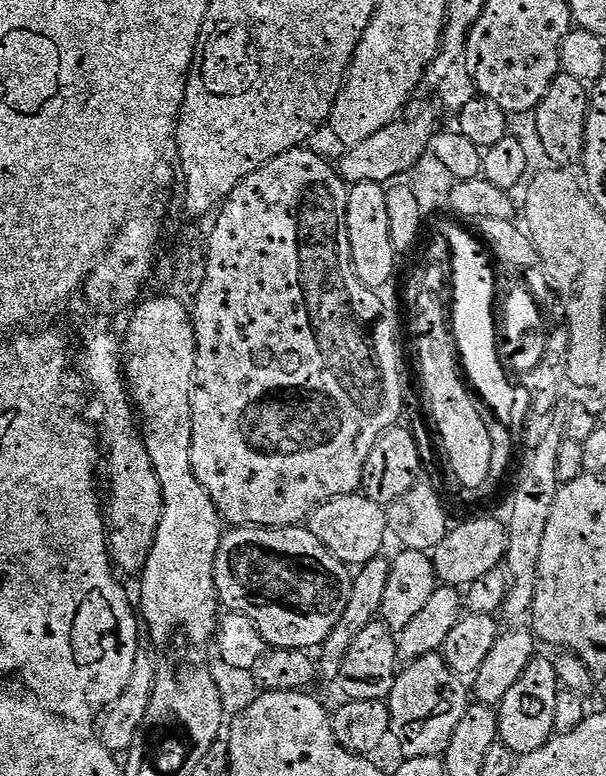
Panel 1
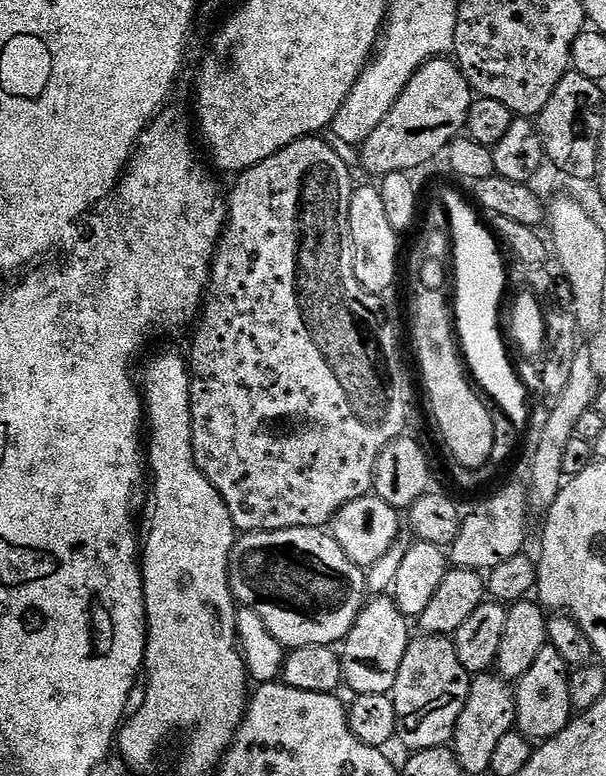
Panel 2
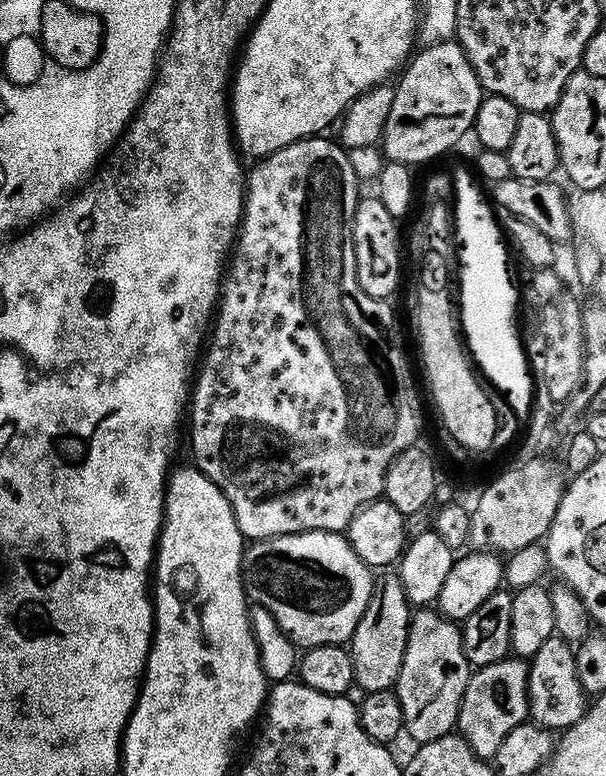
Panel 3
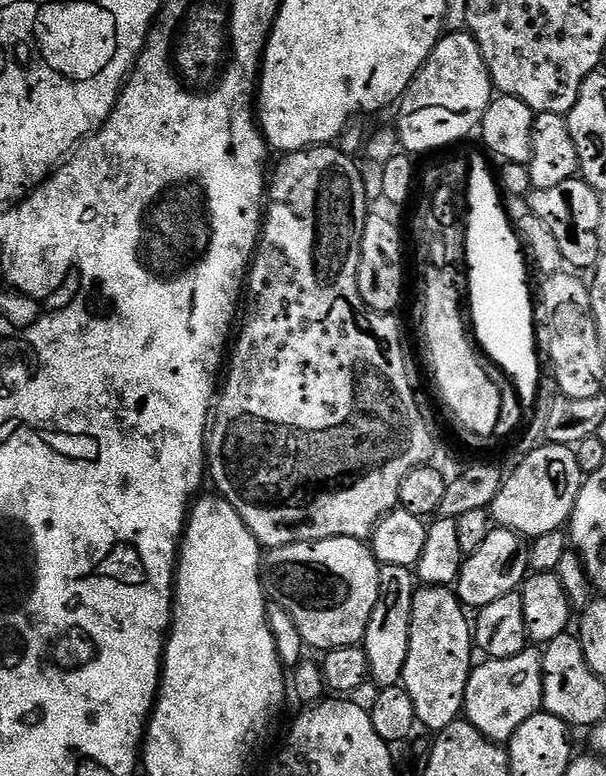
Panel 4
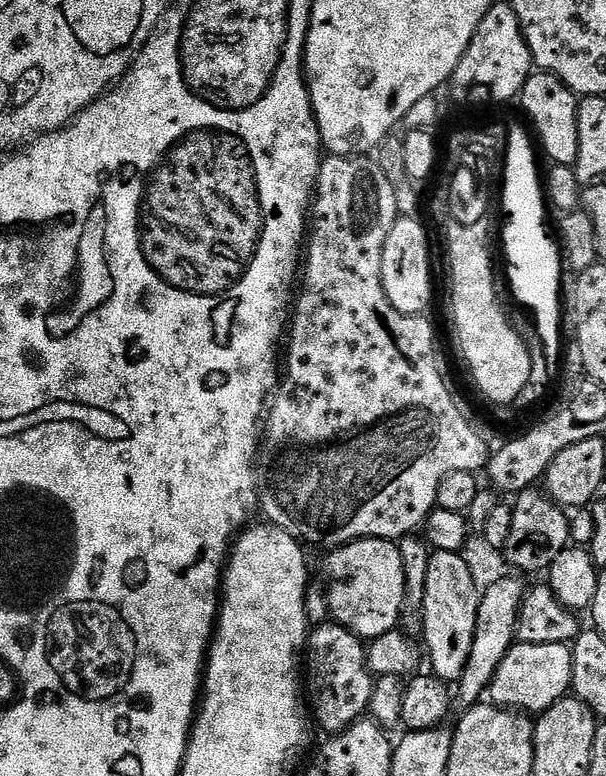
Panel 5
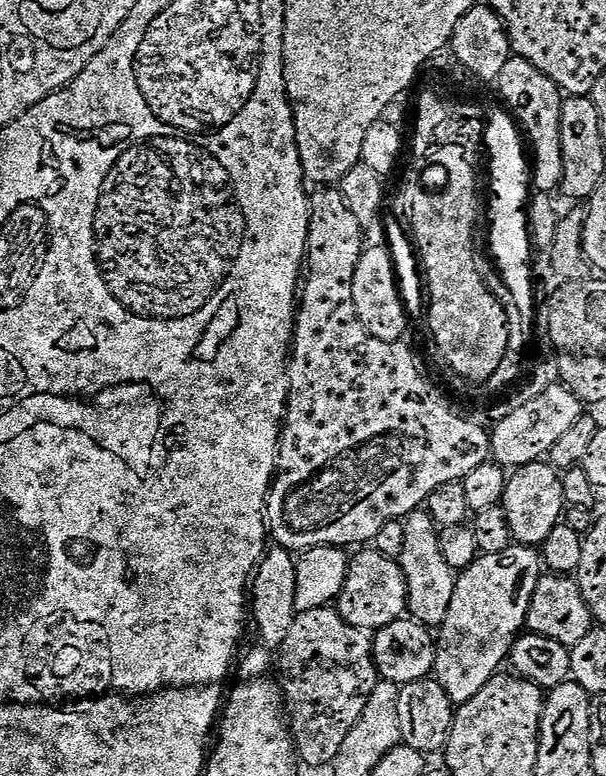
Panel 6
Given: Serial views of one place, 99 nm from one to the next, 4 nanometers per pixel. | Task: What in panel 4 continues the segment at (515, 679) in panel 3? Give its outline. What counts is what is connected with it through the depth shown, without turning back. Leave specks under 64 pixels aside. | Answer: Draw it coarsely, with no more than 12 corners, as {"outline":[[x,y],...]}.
{"outline":[[535,647],[468,675],[463,715],[493,742],[541,711]]}

